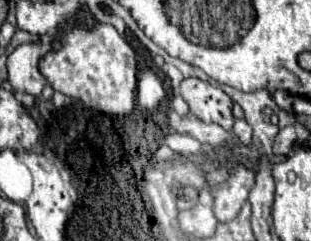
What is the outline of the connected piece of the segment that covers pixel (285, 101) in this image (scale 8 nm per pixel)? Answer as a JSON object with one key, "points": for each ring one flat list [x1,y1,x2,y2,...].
{"points":[[273,92,273,100,277,102,277,106,279,108,283,108,283,110,287,110,289,114,293,114,293,94,289,94,289,92]]}

